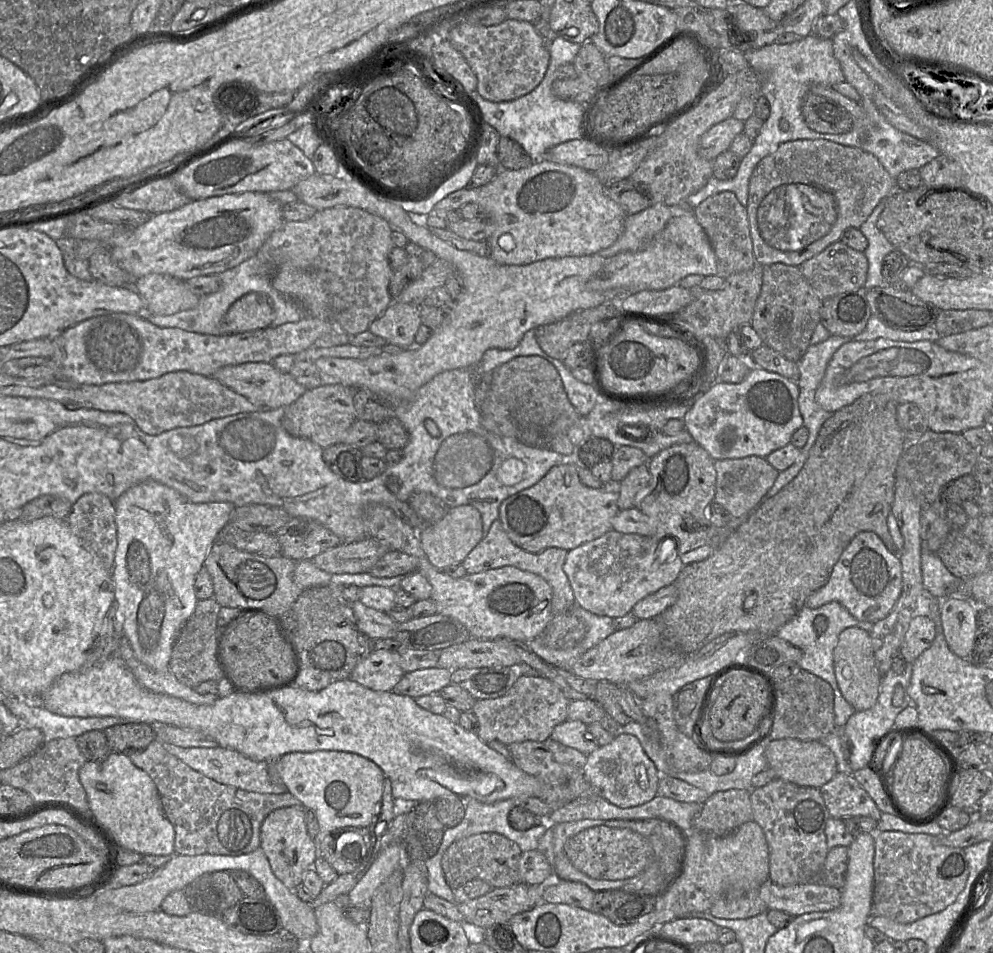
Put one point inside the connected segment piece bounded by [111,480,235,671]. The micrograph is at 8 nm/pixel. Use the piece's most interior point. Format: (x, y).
(163, 539)

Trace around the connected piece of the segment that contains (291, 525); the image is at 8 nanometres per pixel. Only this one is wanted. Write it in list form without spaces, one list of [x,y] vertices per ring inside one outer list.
[[[291,517],[276,533],[280,555],[296,562],[341,544],[341,540],[320,522],[306,517]]]

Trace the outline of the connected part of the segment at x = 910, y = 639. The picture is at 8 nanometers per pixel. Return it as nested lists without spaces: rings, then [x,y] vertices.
[[[925,615],[915,616],[905,634],[899,655],[912,664],[936,637],[936,628],[933,620]]]

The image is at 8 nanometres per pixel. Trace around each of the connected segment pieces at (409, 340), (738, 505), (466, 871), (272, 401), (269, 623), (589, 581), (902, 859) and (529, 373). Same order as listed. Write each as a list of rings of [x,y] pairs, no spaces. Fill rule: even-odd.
[[[393,300],[385,312],[370,324],[368,330],[384,338],[390,345],[406,350],[415,346],[415,335],[421,324],[422,307]]]
[[[759,456],[715,460],[714,467],[717,474],[714,502],[725,508],[734,520],[749,515],[761,504],[780,473]]]
[[[485,832],[454,841],[441,859],[443,873],[449,887],[454,891],[465,883],[480,879],[492,888],[515,886],[520,881],[519,860],[522,850],[513,841],[498,833]]]
[[[248,362],[226,366],[215,372],[212,377],[236,393],[244,396],[251,403],[263,408],[275,409],[287,407],[306,390],[290,373],[282,373],[272,363],[268,362]]]
[[[258,610],[240,611],[239,617],[223,629],[220,639],[222,660],[236,685],[245,692],[280,689],[294,677],[292,646],[276,623]]]
[[[611,530],[569,550],[563,568],[576,605],[595,615],[618,618],[631,613],[634,605],[646,596],[675,583],[684,565],[672,539],[663,542],[661,538]],[[662,544],[667,549],[663,551],[663,559],[659,559]]]
[[[876,831],[874,841],[871,917],[884,916],[902,924],[912,923],[947,908],[966,887],[970,872],[962,848],[944,846],[933,835],[900,831]]]
[[[519,356],[491,373],[490,388],[481,375],[476,404],[483,427],[500,437],[509,437],[530,446],[545,446],[582,417],[570,403],[556,368],[540,356]]]

